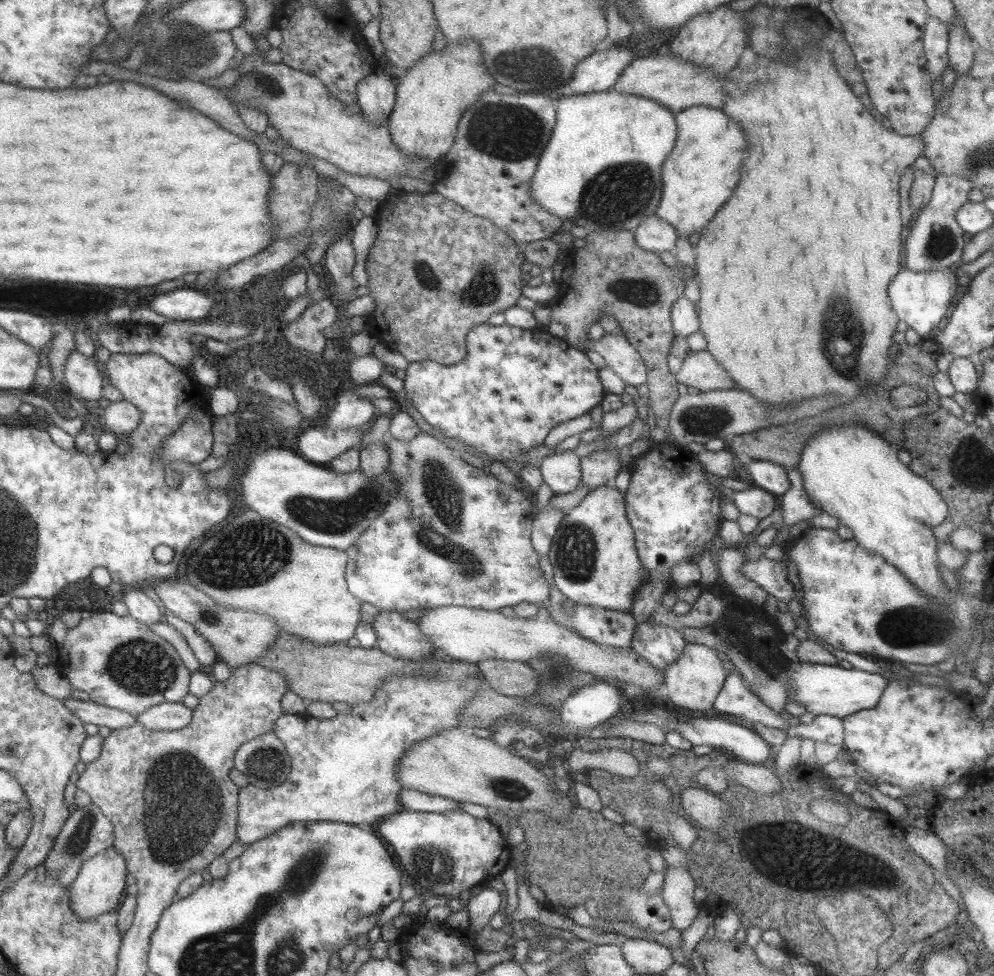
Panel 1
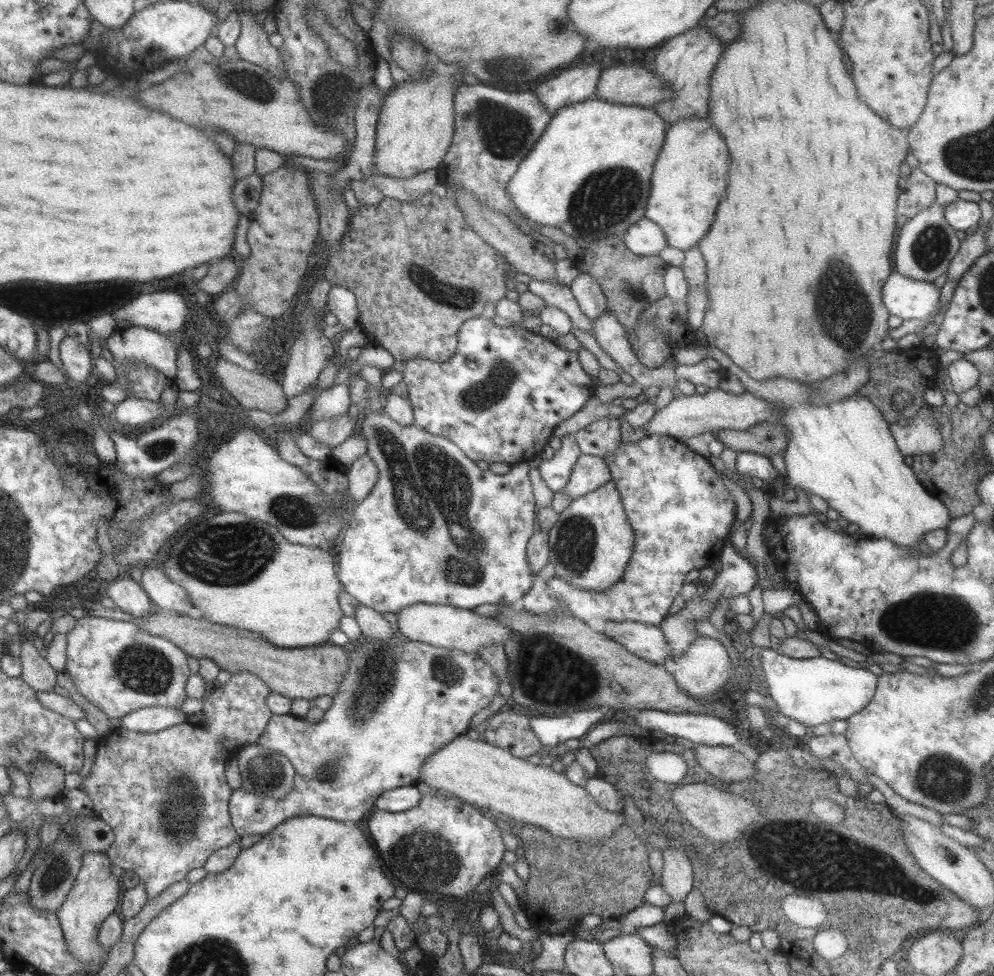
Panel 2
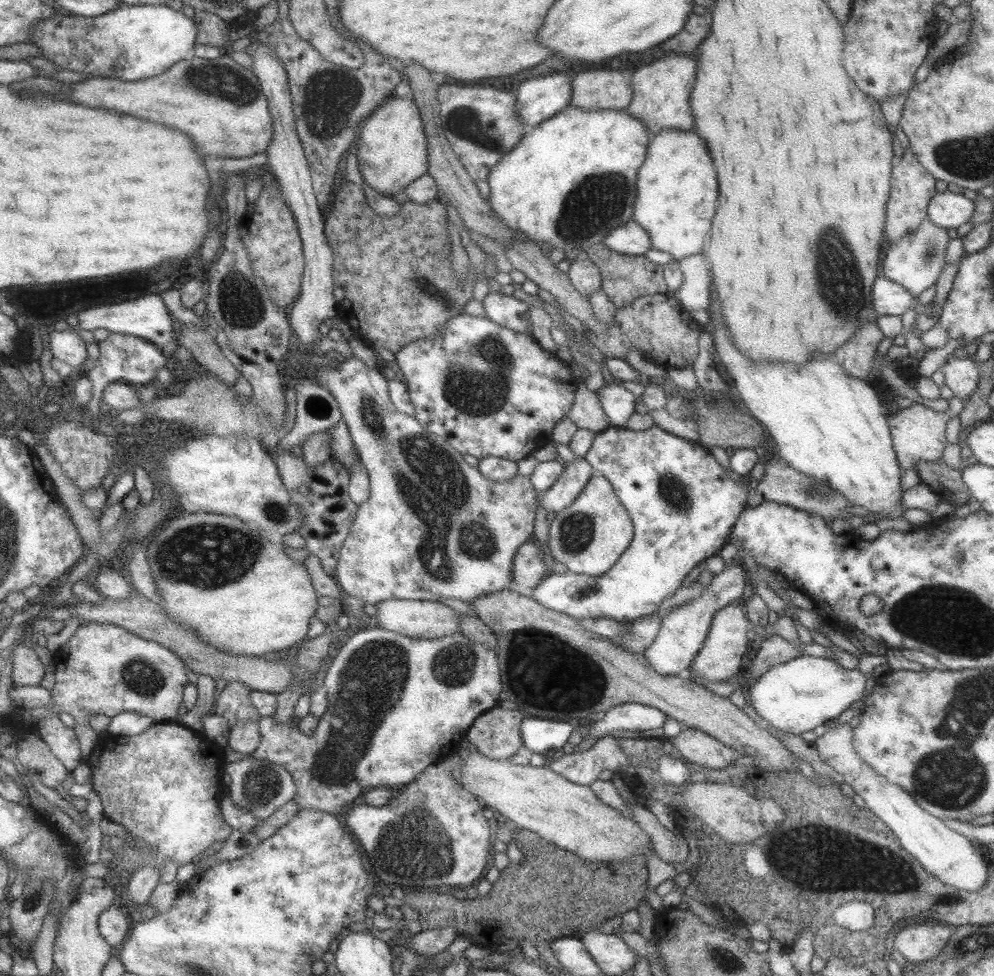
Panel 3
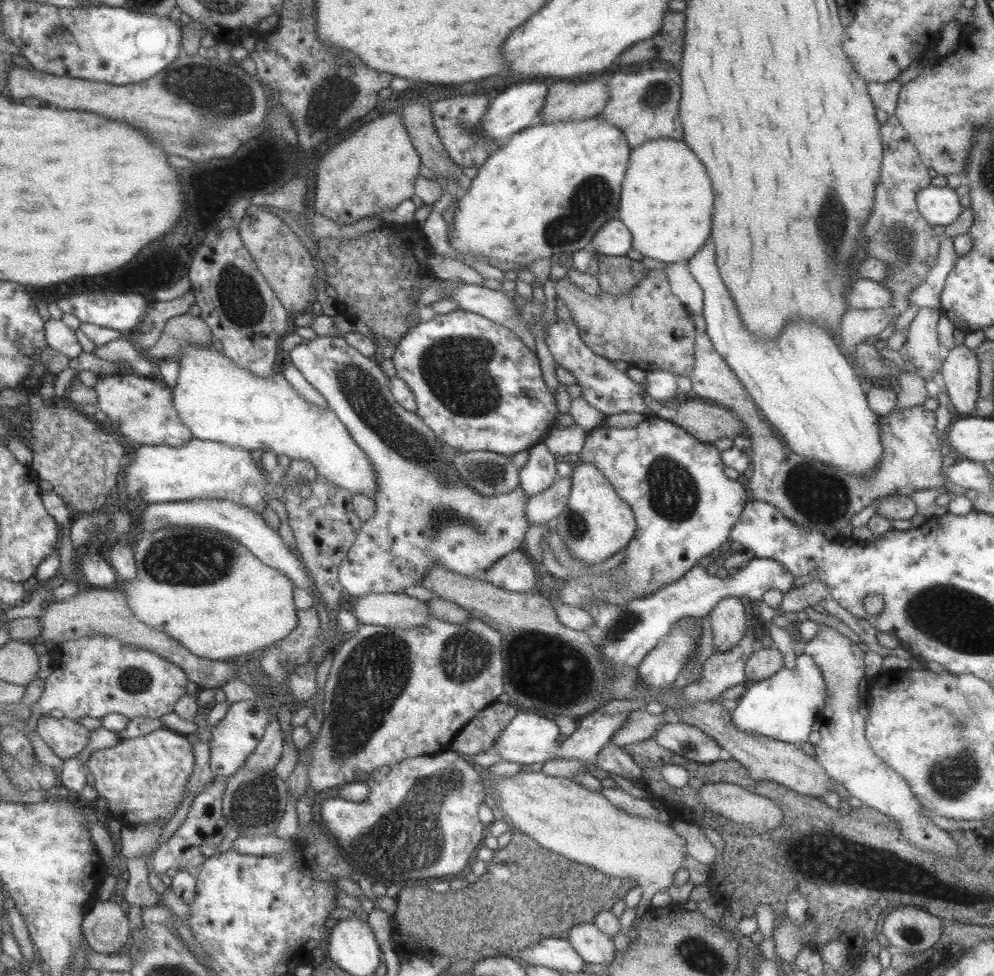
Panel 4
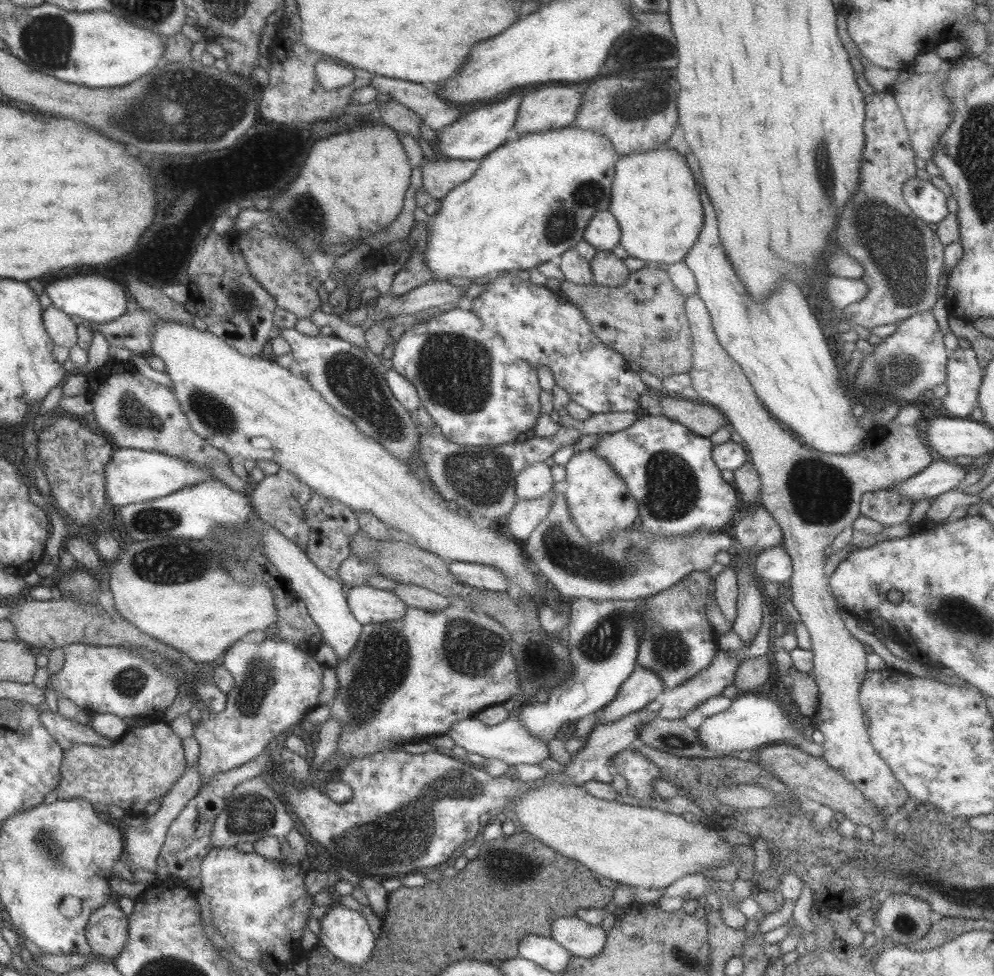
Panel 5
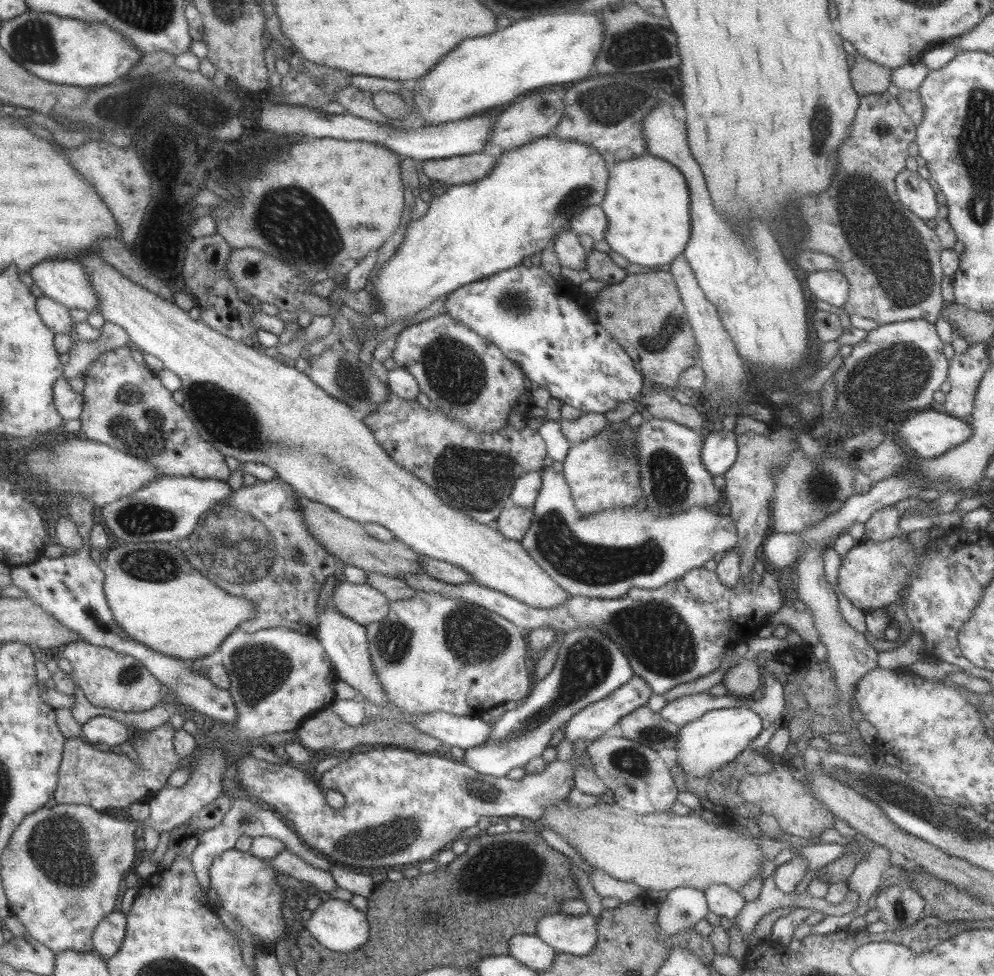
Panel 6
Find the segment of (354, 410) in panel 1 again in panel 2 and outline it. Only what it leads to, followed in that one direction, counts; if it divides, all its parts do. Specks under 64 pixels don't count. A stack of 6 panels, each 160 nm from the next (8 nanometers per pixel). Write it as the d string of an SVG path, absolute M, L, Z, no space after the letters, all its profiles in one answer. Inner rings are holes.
M345 413L339 417L313 423L306 434L313 436L317 442L333 448L341 444L349 435L353 435L357 431L357 426L357 418L351 419Z

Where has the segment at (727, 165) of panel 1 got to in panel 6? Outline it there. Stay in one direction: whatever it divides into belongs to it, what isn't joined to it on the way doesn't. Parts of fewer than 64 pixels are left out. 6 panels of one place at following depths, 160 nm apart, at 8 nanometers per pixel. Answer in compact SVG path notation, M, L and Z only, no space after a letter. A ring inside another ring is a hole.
M645 154L608 166L606 191L600 207L607 219L603 240L629 262L630 269L666 267L681 255L690 235L689 189L672 164Z

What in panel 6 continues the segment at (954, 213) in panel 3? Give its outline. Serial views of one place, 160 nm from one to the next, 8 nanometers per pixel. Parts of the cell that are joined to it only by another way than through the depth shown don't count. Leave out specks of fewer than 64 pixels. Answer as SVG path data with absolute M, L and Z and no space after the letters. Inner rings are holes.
M905 168L895 175L894 187L898 201L907 210L925 221L931 218L936 219L935 192L927 183L927 179Z

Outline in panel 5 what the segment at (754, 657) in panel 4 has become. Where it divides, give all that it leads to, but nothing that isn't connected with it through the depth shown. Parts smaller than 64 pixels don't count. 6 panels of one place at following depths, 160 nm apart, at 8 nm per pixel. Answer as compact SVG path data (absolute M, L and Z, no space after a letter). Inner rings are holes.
M771 654L741 660L735 669L732 684L737 692L757 693L759 687L769 678L769 669L773 660Z

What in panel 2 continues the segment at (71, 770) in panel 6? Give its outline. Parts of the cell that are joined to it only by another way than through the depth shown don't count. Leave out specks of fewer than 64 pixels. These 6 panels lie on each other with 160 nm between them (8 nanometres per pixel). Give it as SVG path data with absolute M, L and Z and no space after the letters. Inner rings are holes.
M237 672L231 674L224 684L216 684L214 687L211 687L203 697L201 711L205 713L204 721L206 724L192 724L188 721L174 724L164 728L162 731L152 733L133 732L117 727L111 730L105 737L101 736L96 739L95 760L93 760L93 766L91 766L87 778L81 780L81 790L89 798L94 815L101 818L113 831L114 842L111 844L111 847L106 849L110 864L133 871L140 879L140 882L144 884L147 900L155 898L159 892L164 891L171 883L184 880L186 873L192 868L201 867L211 852L217 851L219 848L225 848L225 846L232 844L233 840L236 840L238 835L231 825L228 806L232 790L226 783L223 768L225 762L234 756L239 747L255 743L257 737L260 736L261 731L265 728L269 717L272 715L265 704L265 696L269 693L270 690L267 688L267 685L254 674Z

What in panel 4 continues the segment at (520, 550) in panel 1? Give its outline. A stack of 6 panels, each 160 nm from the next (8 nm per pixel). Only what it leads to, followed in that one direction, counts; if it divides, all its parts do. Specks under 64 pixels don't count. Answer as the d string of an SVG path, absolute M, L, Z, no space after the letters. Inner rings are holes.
M335 335L316 336L313 340L306 340L303 344L297 344L289 352L289 360L303 375L303 378L326 400L328 408L332 410L335 416L337 416L337 419L345 426L351 438L361 447L361 450L367 455L374 468L374 474L378 484L376 495L374 496L374 503L376 504L375 513L369 517L369 520L365 520L360 524L359 532L354 538L349 552L346 552L346 559L338 567L338 581L350 595L358 597L367 593L403 593L402 589L407 586L420 586L424 574L429 571L431 566L435 566L435 564L441 566L441 568L445 568L445 571L478 578L479 574L482 574L483 571L487 571L487 568L493 566L493 562L497 562L499 558L503 558L508 552L514 551L524 542L523 533L528 530L529 524L524 515L524 506L528 497L522 492L522 488L517 485L511 492L497 496L483 496L479 492L475 492L472 488L469 488L468 484L465 484L458 477L452 464L448 462L448 455L441 451L438 443L439 438L422 423L421 418L417 414L405 410L400 404L395 402L388 385L389 376L379 370L379 365L372 357L367 358L367 356L363 356L355 348L348 346L343 337Z

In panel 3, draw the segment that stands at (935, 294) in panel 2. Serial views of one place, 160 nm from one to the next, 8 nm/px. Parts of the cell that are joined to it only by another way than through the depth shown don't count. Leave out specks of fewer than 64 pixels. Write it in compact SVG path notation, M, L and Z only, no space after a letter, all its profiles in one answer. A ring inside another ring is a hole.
M882 275L877 277L871 286L871 299L875 317L901 316L917 303L917 298L911 297L903 287Z

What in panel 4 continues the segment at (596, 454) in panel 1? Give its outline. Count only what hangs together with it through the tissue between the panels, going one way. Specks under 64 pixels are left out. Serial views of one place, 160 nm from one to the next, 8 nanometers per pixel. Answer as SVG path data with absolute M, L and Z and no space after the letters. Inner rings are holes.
M570 476L558 477L544 491L528 497L524 515L529 526L552 523L567 502L570 486Z

